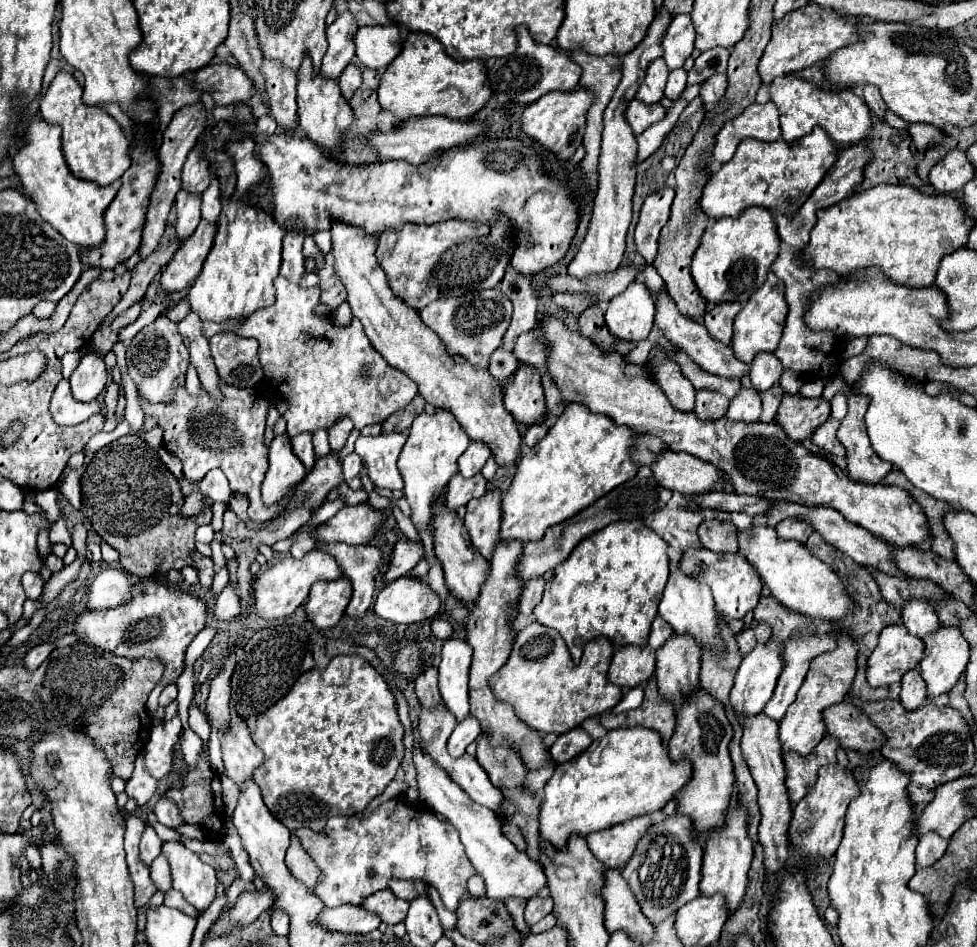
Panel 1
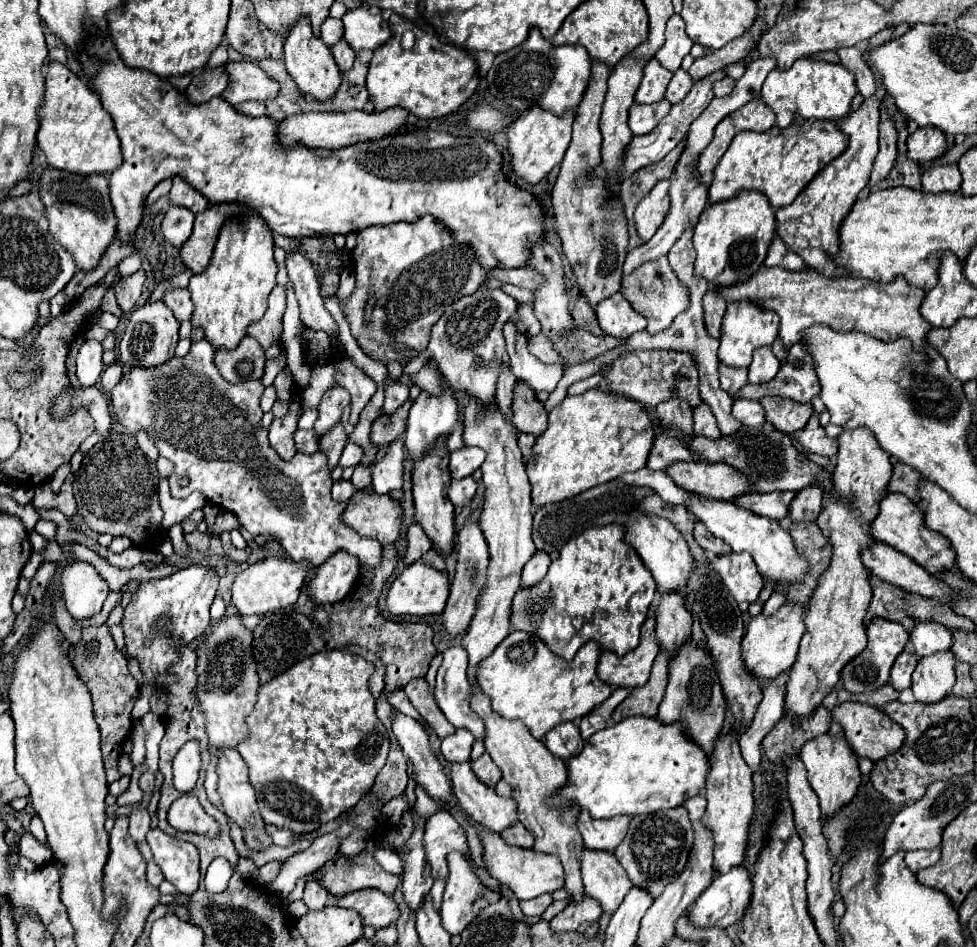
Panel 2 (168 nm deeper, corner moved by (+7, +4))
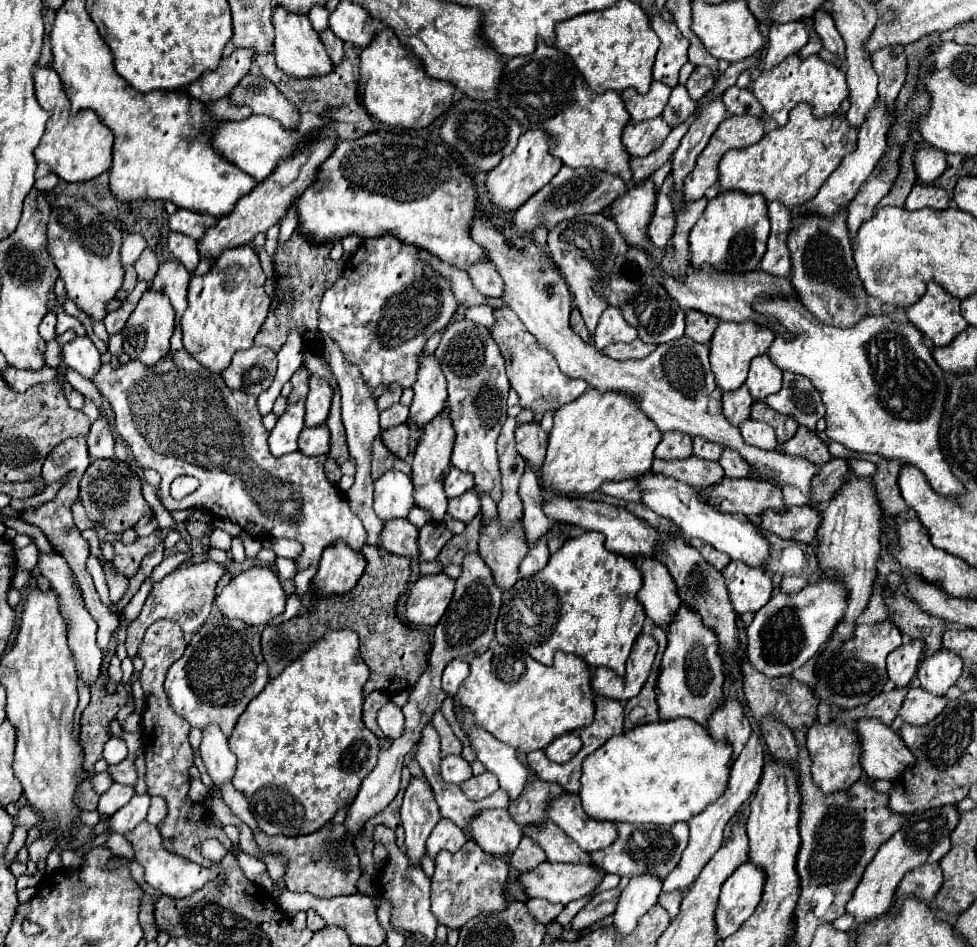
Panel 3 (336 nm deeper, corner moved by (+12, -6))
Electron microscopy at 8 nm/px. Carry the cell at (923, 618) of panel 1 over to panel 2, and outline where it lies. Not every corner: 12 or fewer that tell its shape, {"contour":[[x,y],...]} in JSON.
{"contour":[[915,620],[911,644],[919,658],[951,648],[939,622]]}

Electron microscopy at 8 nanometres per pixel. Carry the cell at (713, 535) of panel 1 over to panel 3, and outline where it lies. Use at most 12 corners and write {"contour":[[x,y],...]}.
{"contour":[[698,540],[690,544],[710,562],[716,570],[724,570],[730,556],[714,550],[710,544]]}

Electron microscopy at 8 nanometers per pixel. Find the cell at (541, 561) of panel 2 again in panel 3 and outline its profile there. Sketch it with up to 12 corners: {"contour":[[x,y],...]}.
{"contour":[[538,540],[524,560],[520,574],[530,576],[548,564],[546,540]]}

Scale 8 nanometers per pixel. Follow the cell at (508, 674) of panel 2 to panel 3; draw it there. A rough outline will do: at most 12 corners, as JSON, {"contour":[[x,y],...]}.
{"contour":[[494,644],[454,704],[520,754],[594,718],[586,662]]}

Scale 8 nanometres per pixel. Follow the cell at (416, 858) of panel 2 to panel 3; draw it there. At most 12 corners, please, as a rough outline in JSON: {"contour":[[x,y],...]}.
{"contour":[[424,778],[410,780],[400,816],[406,856],[420,864],[442,818]]}

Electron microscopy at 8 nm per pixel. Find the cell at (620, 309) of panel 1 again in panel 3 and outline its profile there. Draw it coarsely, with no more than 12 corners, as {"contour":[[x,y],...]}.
{"contour":[[608,306],[598,322],[594,344],[598,350],[636,340],[634,326],[622,312]]}

